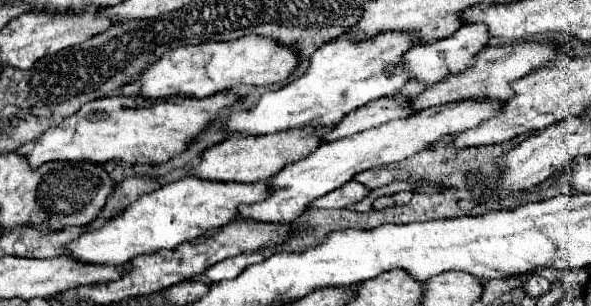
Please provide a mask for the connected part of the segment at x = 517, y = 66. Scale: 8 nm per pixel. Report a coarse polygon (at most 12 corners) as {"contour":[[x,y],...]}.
{"contour":[[553,44],[483,48],[465,72],[421,92],[409,114],[513,98],[511,82],[553,60]]}

